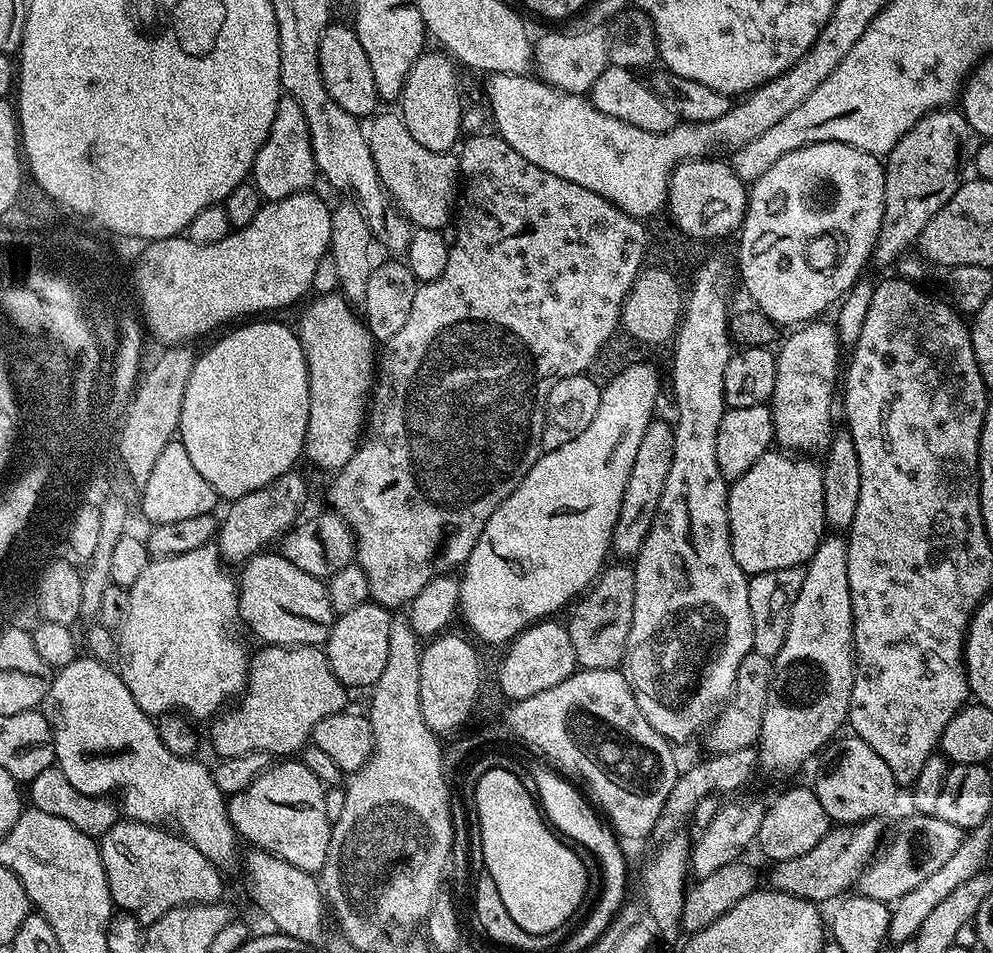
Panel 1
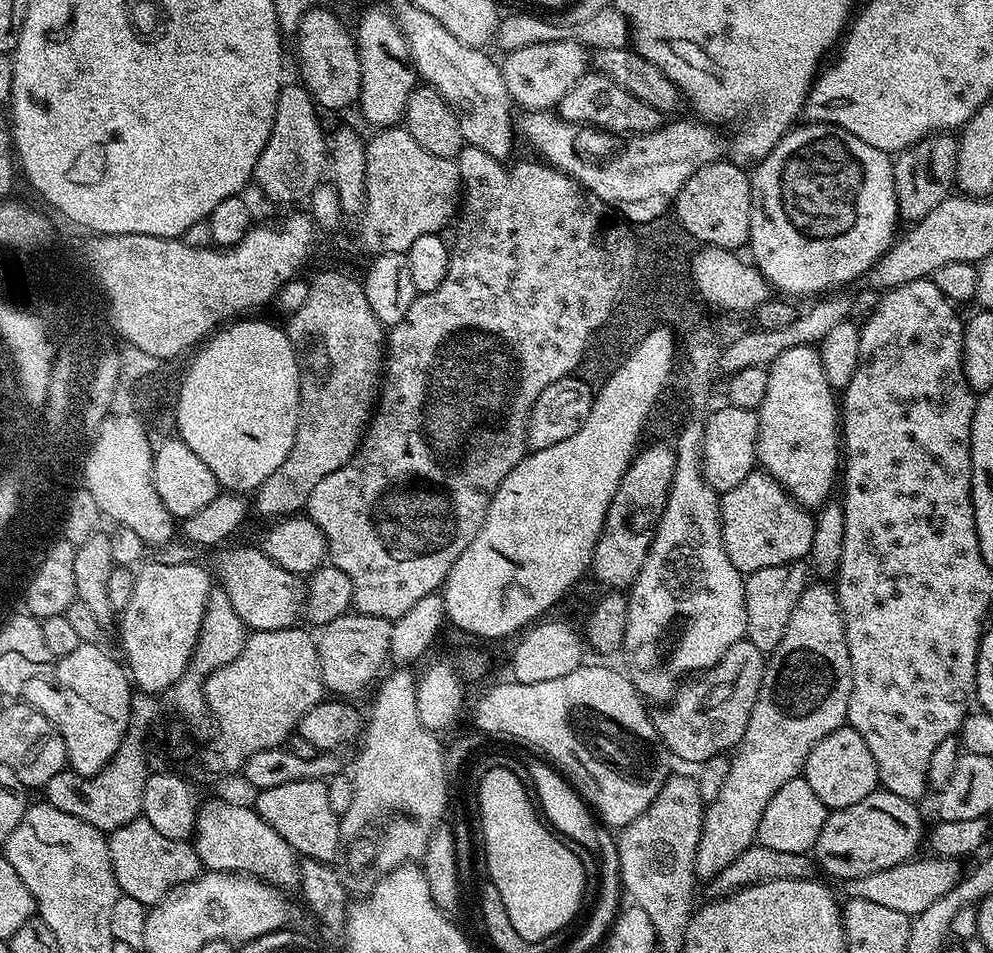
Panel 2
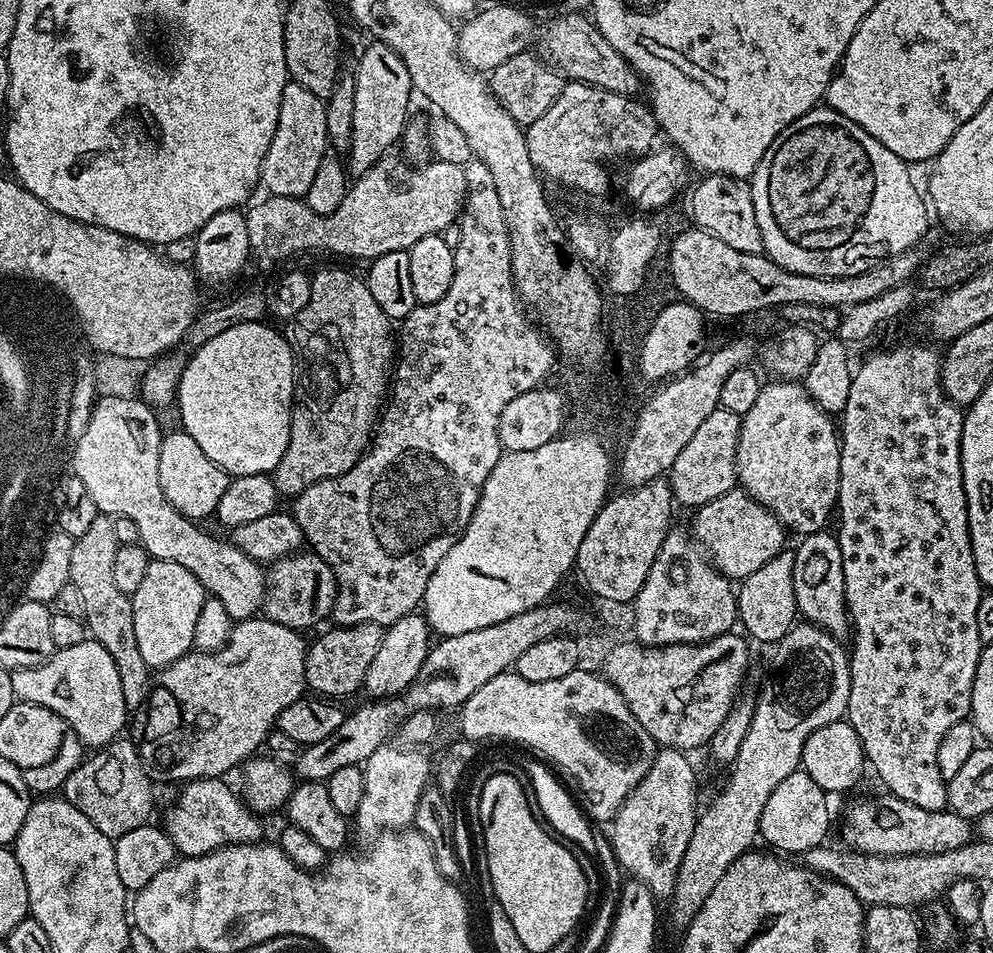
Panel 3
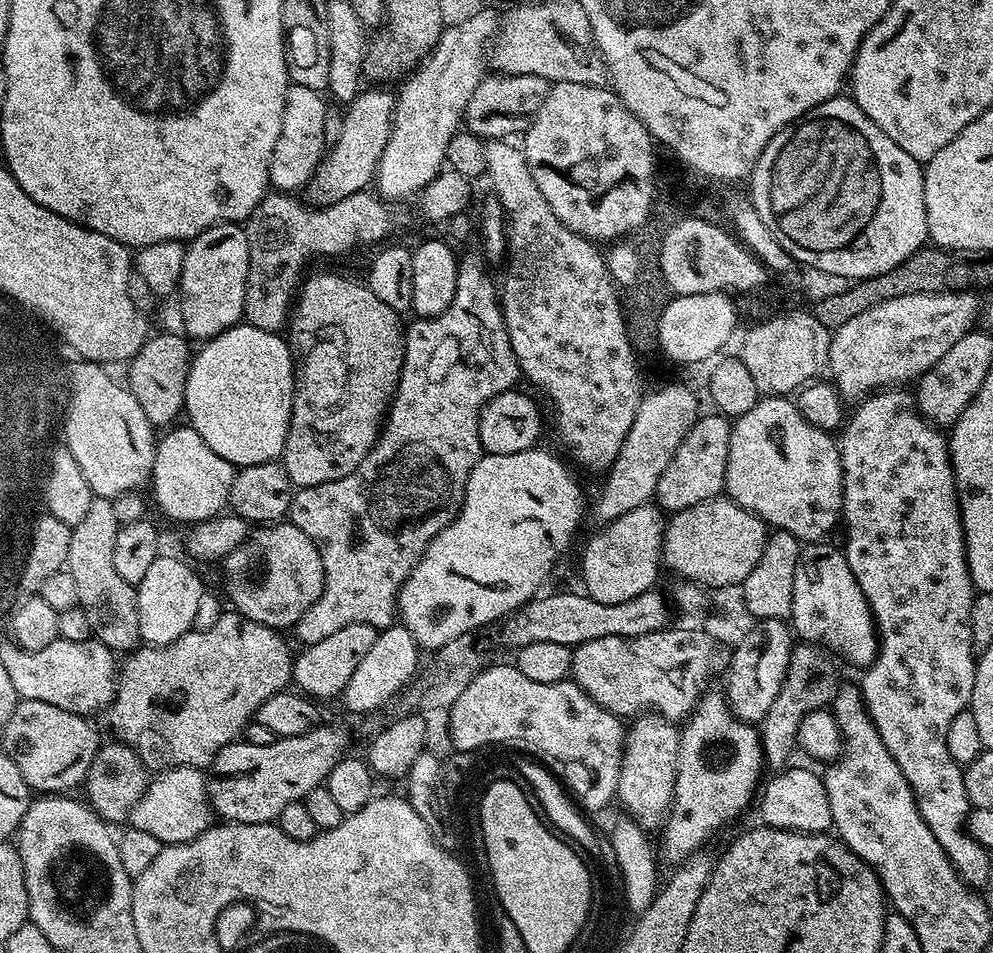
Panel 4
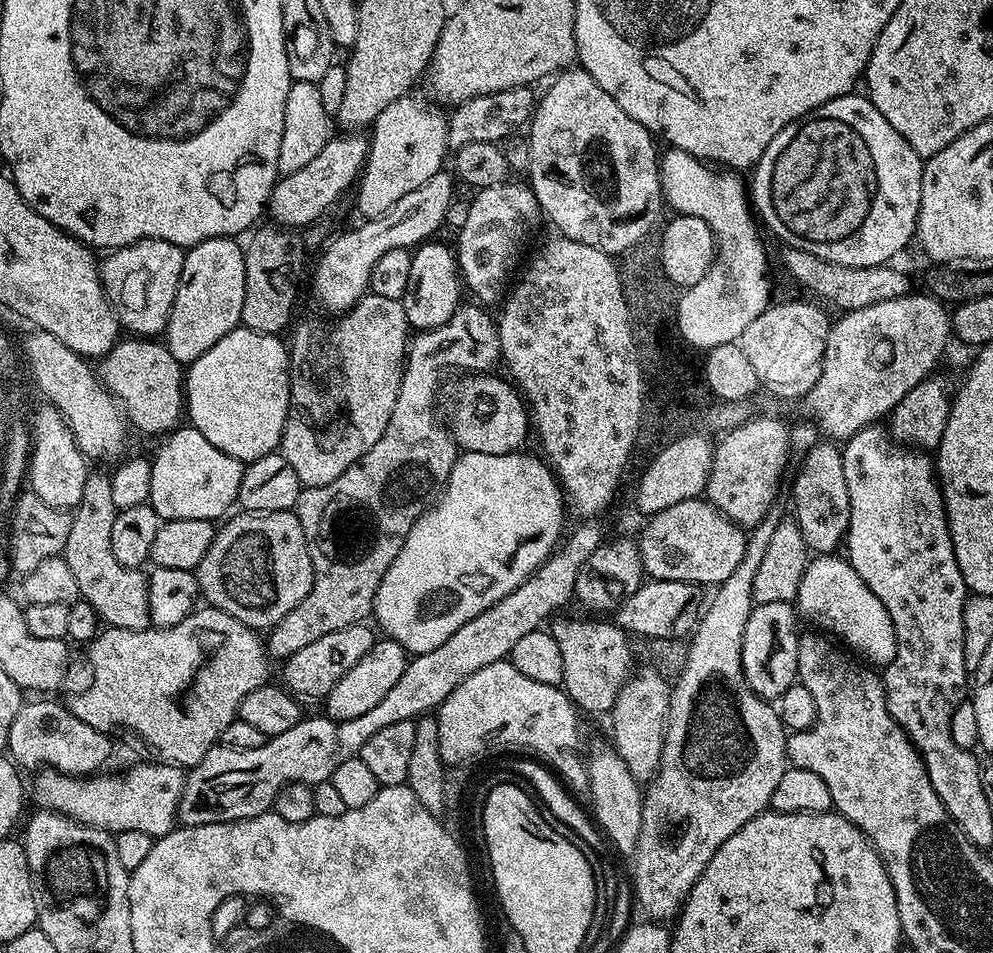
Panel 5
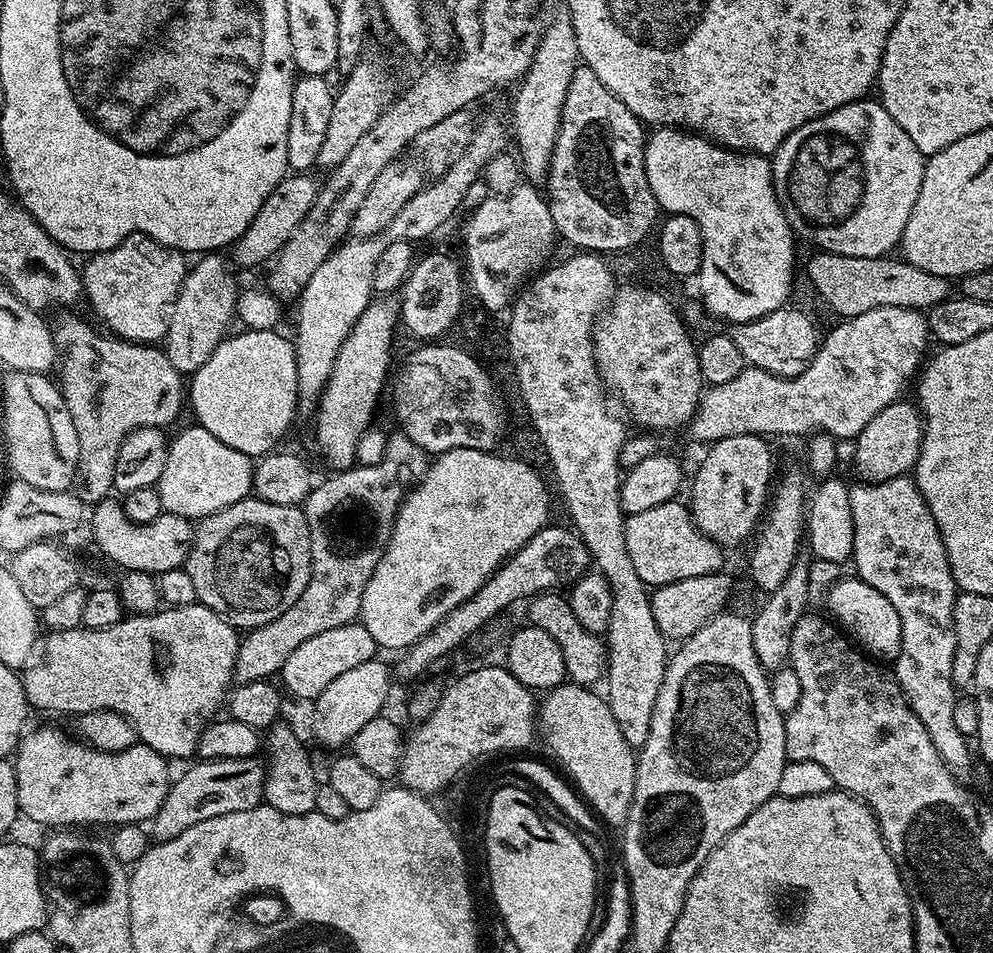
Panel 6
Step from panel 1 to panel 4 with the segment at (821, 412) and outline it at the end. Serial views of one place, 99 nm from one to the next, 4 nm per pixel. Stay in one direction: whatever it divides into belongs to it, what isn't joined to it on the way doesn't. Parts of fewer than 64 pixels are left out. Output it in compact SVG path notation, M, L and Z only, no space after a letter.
M765 395L756 401L746 414L735 417L730 434L730 454L726 458L726 478L724 479L724 492L729 500L733 500L738 506L750 510L765 524L776 530L783 530L794 534L801 542L820 542L824 536L837 523L842 520L842 509L844 507L844 471L840 465L840 450L837 441L827 431L811 425L810 422L799 412L797 405L787 395Z

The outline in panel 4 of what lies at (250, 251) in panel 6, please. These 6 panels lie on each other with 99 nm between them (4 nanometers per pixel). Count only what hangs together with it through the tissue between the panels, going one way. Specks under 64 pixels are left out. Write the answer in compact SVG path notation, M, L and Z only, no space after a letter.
M365 87L360 95L354 97L351 104L347 105L345 112L348 113L344 116L344 125L341 126L340 133L336 136L336 141L333 144L331 141L324 159L316 167L315 174L312 175L312 179L306 185L306 193L308 192L309 196L307 199L313 205L323 206L338 202L342 198L350 198L350 194L358 194L365 191L375 181L378 162L382 158L382 150L386 150L386 142L392 133L392 115L396 109L396 98L391 91L388 93L384 89L387 87L368 87Z

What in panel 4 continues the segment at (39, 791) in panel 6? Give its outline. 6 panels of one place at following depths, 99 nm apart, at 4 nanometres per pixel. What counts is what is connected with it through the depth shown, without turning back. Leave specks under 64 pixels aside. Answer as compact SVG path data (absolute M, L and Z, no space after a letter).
M185 764L168 766L161 776L153 775L148 781L148 789L132 807L131 827L154 834L164 846L198 838L198 834L205 832L214 820L212 805L208 802L208 780L204 775L201 769Z

